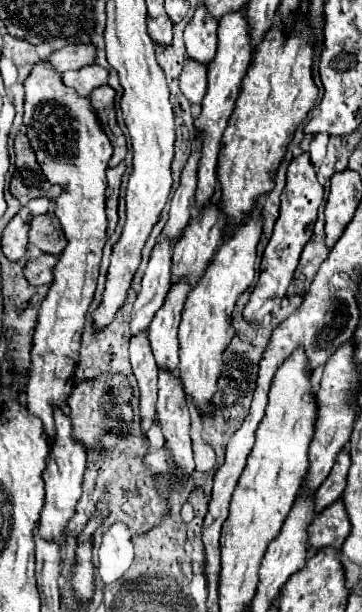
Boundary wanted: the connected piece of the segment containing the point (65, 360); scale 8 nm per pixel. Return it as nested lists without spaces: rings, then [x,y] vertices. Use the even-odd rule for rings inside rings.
[[[44,61],[36,63],[24,81],[24,125],[36,159],[50,183],[62,187],[56,199],[56,215],[62,223],[68,245],[54,267],[54,283],[38,311],[38,325],[32,341],[32,365],[28,371],[28,411],[42,419],[48,437],[54,437],[54,405],[66,403],[80,349],[80,335],[86,311],[96,291],[102,247],[106,243],[106,169],[112,157],[112,143],[102,131],[86,97],[64,87],[60,75]]]

